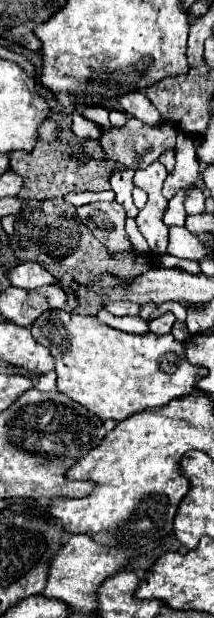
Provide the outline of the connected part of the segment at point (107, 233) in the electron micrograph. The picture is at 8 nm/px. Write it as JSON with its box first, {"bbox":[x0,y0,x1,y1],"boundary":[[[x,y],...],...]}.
{"bbox":[78,201,132,253],"boundary":[[[98,201],[78,207],[80,221],[92,231],[92,235],[108,249],[108,253],[122,253],[130,251],[132,245],[124,231],[126,213],[124,207],[116,201]]]}

